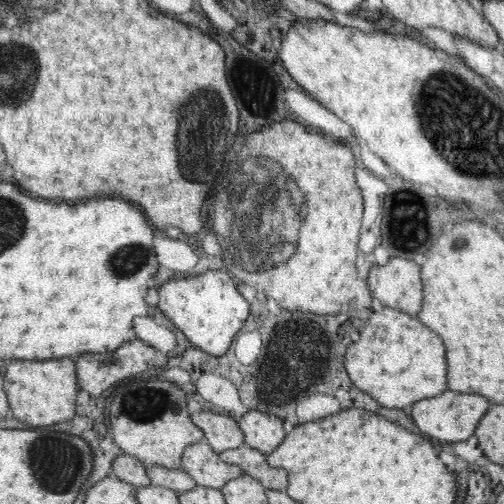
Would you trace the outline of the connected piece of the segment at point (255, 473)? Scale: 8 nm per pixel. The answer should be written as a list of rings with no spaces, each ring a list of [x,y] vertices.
[[[247,445],[241,448],[226,450],[219,454],[220,459],[227,464],[242,467],[245,475],[254,478],[266,490],[287,491],[288,474],[282,468],[272,467],[259,450]]]

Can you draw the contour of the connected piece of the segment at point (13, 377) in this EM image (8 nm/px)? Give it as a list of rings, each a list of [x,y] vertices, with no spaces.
[[[64,357],[47,361],[10,360],[4,376],[10,413],[30,426],[48,426],[72,420],[76,414],[76,396],[81,390],[76,378],[75,358]]]

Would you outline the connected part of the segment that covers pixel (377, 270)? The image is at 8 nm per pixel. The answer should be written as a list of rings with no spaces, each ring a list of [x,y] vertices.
[[[390,257],[384,265],[369,268],[362,282],[372,298],[380,300],[384,307],[400,309],[416,316],[422,308],[422,277],[420,266],[413,260]]]

